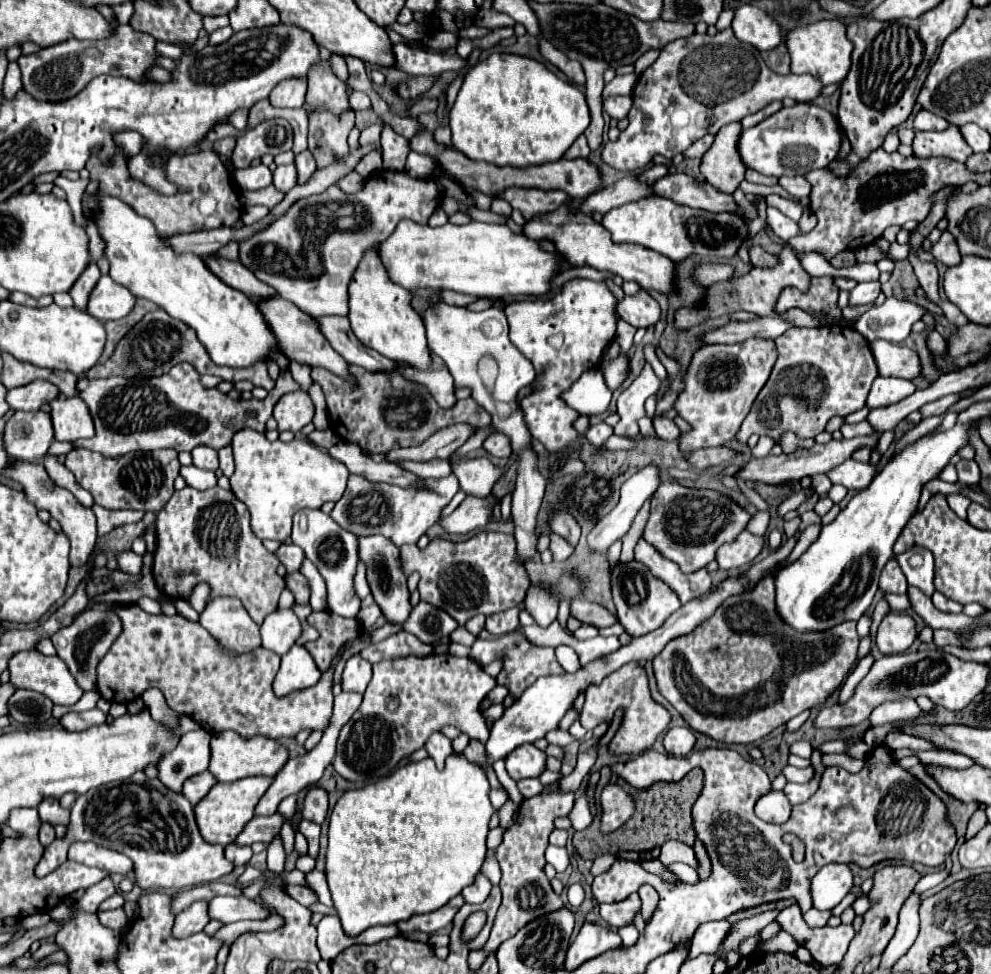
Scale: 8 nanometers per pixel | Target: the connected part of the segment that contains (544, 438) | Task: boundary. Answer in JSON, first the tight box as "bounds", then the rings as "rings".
{"bounds":[506,278,616,454],"rings":[[[586,278],[568,280],[550,300],[516,302],[506,306],[512,344],[536,368],[532,392],[520,402],[524,408],[524,420],[532,436],[540,440],[548,452],[558,454],[580,442],[580,434],[574,428],[574,420],[580,414],[572,412],[572,408],[560,400],[560,392],[566,392],[572,382],[580,378],[580,372],[600,366],[604,348],[608,348],[616,334],[614,306],[616,298],[606,284]]]}

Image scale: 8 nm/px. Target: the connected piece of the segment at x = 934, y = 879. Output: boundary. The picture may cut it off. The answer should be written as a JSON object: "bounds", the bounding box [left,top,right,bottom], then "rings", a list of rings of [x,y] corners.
{"bounds":[914,855,952,894],"rings":[[[947,855],[945,866],[942,872],[934,872],[928,874],[920,879],[914,888],[914,892],[922,894],[927,889],[933,888],[944,881],[951,871],[952,859],[950,855]]]}

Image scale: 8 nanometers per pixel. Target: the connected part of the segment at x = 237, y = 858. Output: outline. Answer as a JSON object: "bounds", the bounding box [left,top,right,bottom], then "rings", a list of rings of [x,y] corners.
{"bounds":[224,844,252,868],"rings":[[[228,844],[224,850],[224,856],[228,856],[228,860],[234,864],[234,868],[238,868],[238,866],[248,864],[248,860],[252,858],[252,850],[250,850],[250,846]]]}

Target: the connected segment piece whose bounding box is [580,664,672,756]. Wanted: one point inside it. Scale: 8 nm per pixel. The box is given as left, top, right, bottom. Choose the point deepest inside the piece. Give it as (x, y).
(644, 720)

